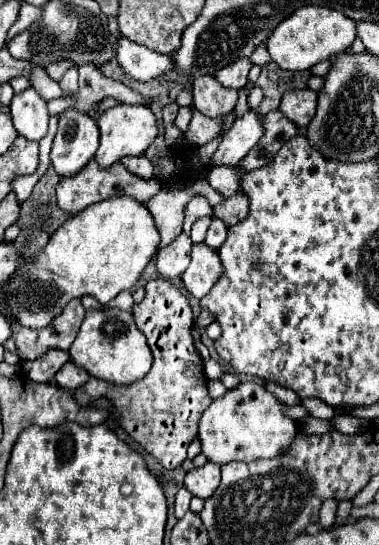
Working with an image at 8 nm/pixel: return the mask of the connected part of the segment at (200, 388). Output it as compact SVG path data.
M158 277L146 283L146 297L134 305L132 315L154 355L148 375L130 385L116 385L90 377L74 391L74 399L80 407L88 407L100 397L108 399L114 405L114 423L138 441L146 453L158 459L162 467L176 469L186 459L186 449L198 435L200 415L212 403L208 379L202 371L202 357L192 339L192 309L188 299L168 279Z

